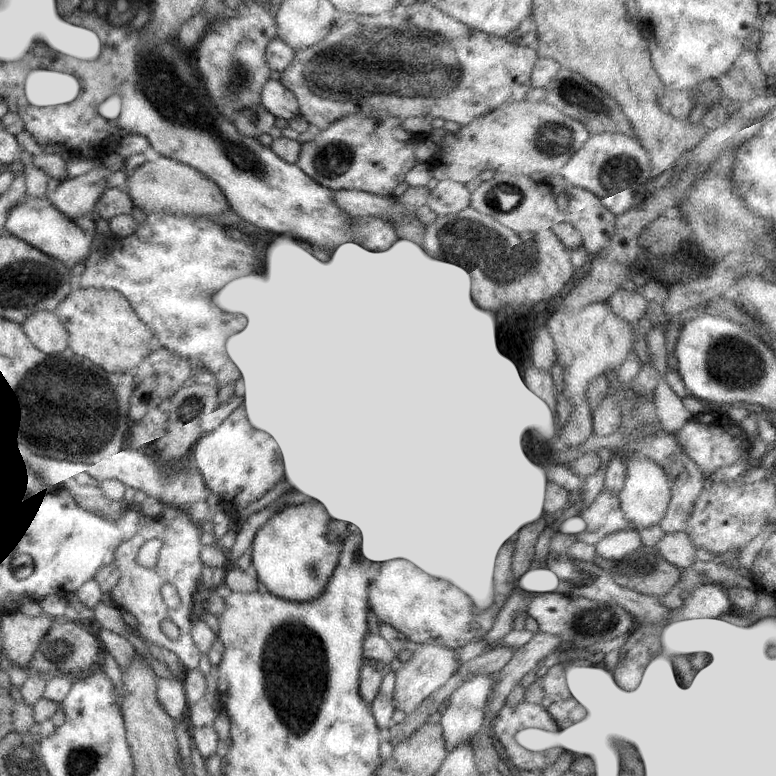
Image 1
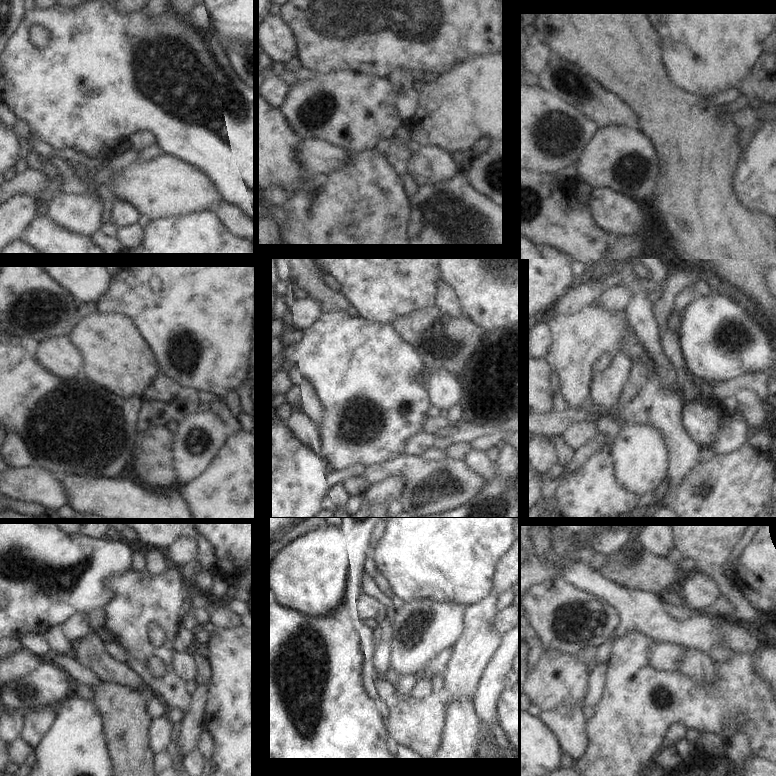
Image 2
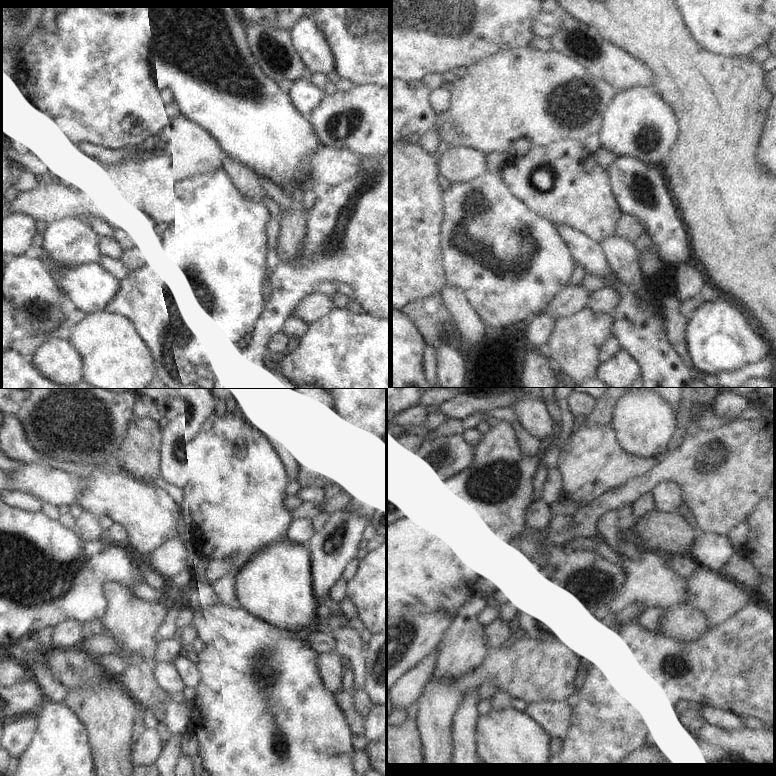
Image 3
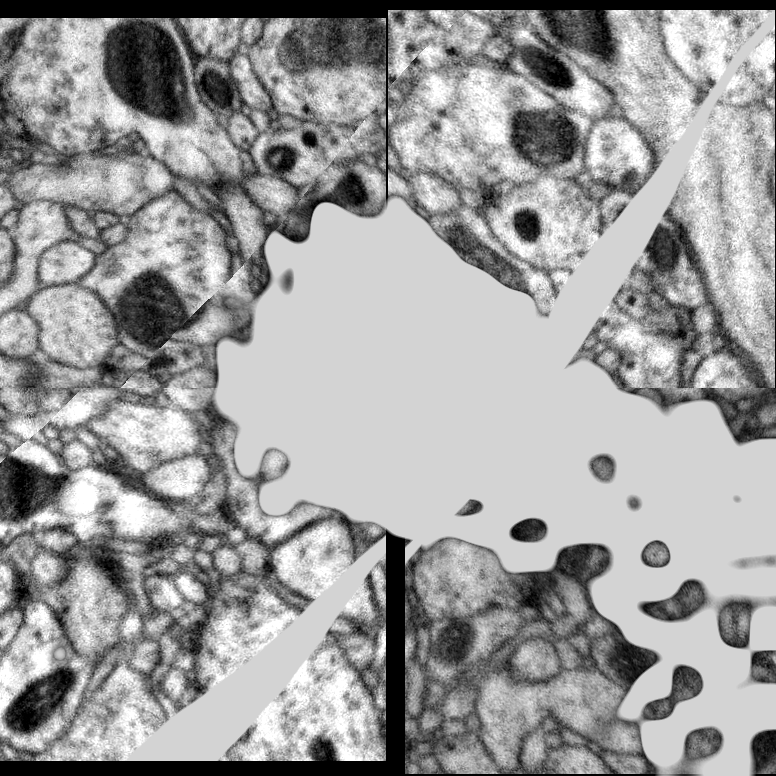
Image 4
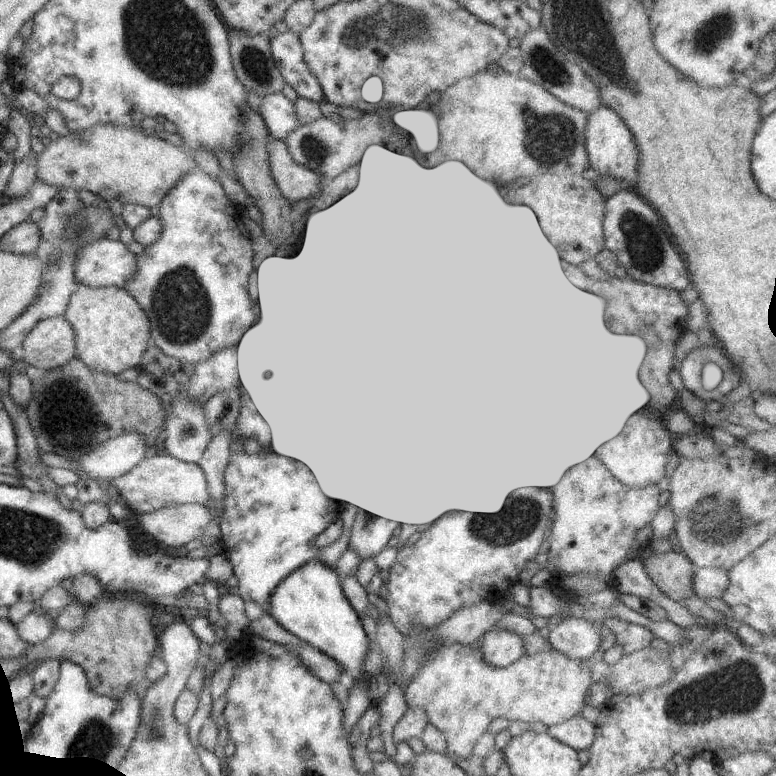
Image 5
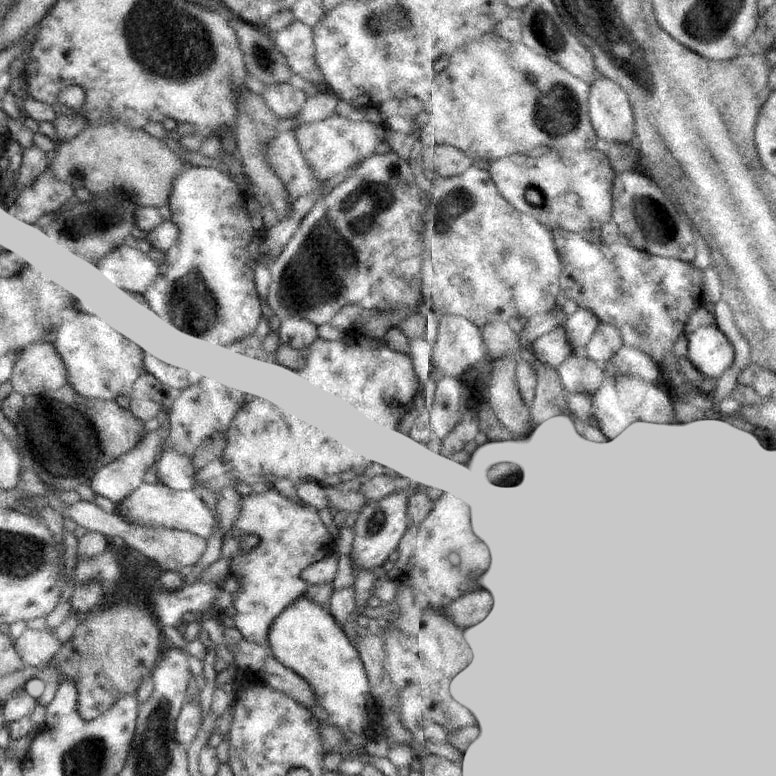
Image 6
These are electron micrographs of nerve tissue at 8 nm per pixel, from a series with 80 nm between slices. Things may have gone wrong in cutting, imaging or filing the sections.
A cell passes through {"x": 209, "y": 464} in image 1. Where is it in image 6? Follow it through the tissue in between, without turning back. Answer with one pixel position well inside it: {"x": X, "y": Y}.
{"x": 291, "y": 536}

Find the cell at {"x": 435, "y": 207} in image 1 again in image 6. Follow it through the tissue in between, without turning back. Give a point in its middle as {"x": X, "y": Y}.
{"x": 446, "y": 161}

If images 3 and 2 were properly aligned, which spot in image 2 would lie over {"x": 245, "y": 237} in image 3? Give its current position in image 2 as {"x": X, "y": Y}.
{"x": 235, "y": 282}

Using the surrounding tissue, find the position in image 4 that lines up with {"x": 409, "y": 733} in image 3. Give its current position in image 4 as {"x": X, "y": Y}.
{"x": 470, "y": 740}

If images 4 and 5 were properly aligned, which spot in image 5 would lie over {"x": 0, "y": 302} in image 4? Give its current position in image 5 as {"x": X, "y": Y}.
{"x": 36, "y": 304}

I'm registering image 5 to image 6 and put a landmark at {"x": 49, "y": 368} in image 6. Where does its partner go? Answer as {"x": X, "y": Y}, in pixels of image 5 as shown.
{"x": 57, "y": 340}

